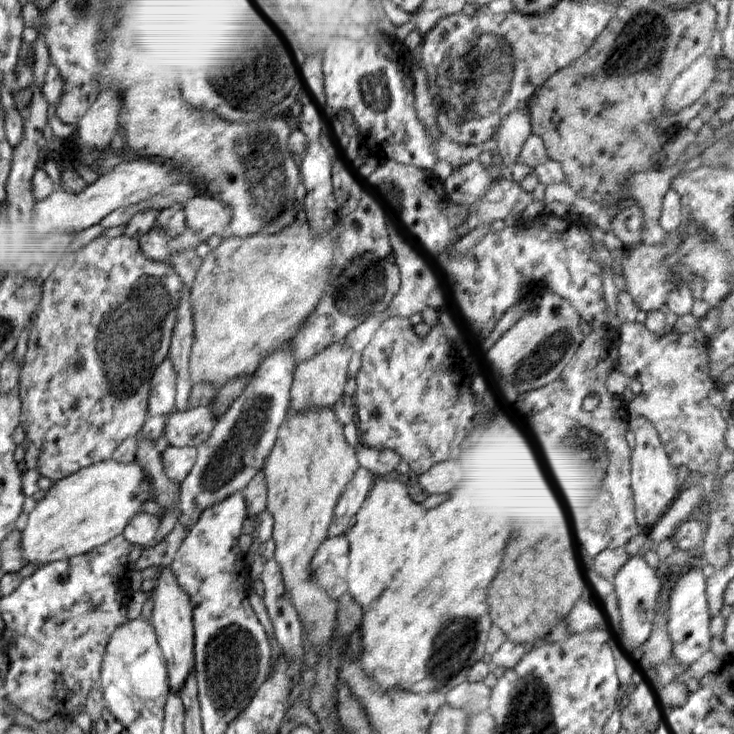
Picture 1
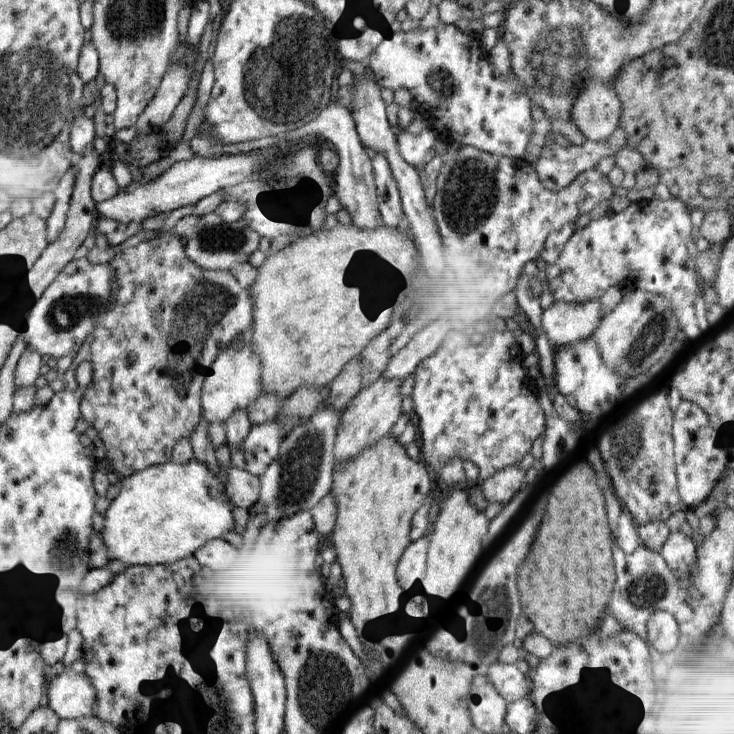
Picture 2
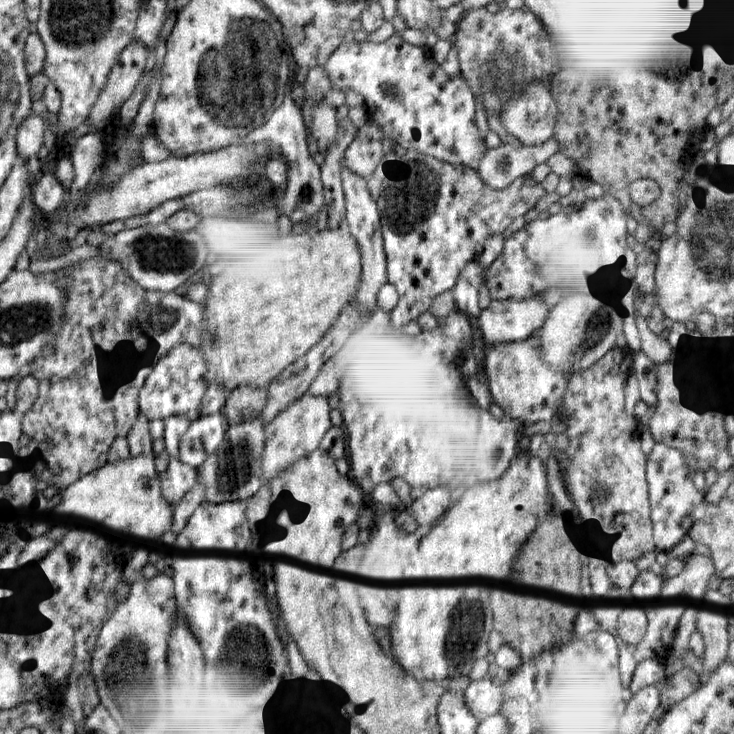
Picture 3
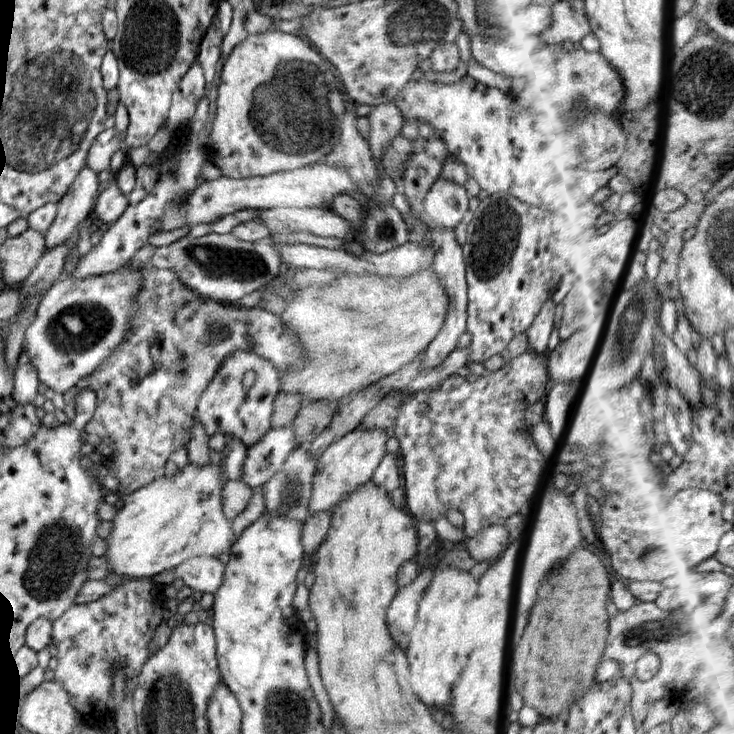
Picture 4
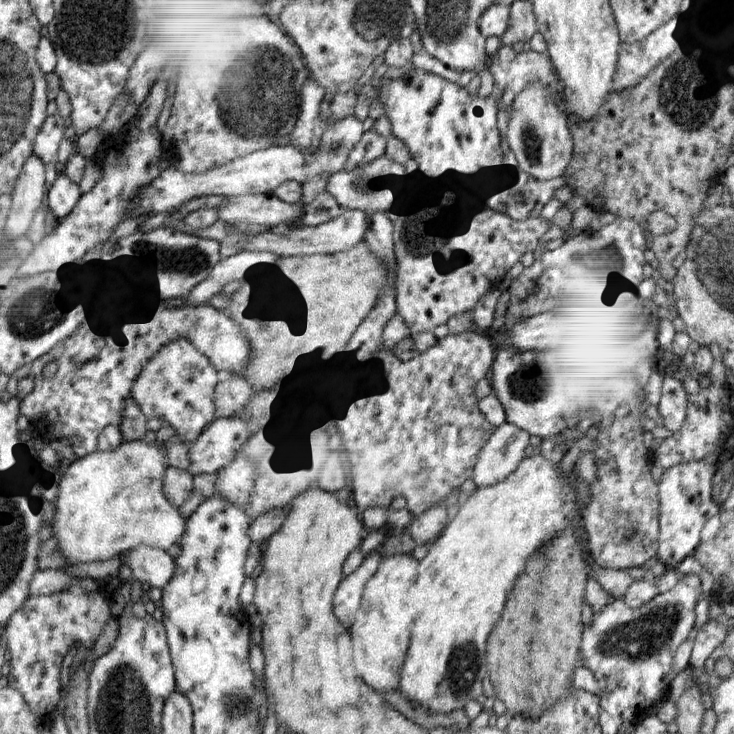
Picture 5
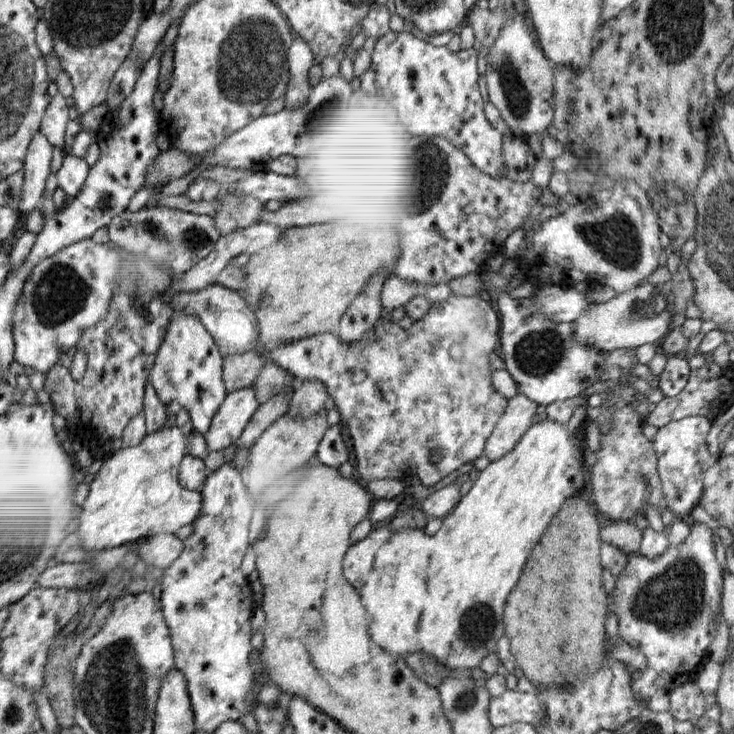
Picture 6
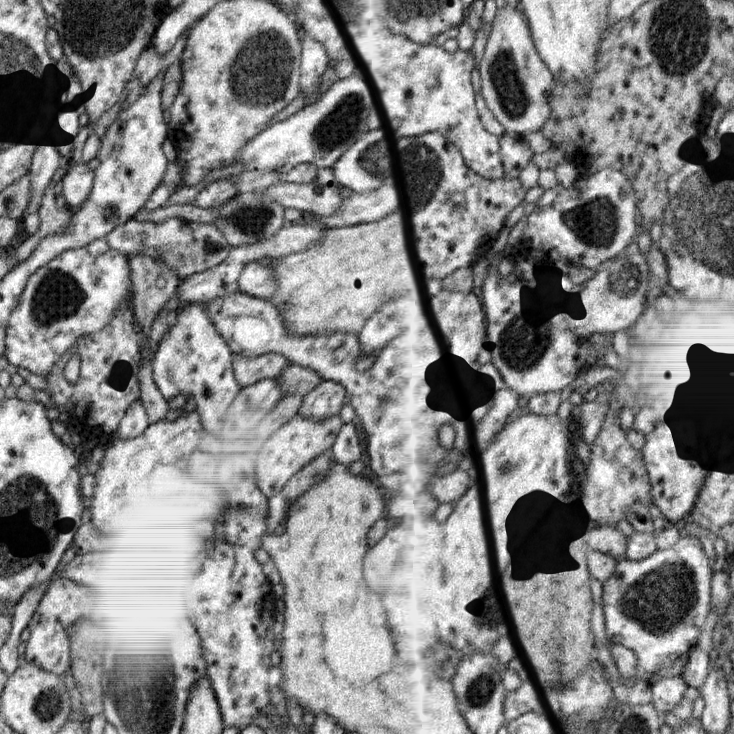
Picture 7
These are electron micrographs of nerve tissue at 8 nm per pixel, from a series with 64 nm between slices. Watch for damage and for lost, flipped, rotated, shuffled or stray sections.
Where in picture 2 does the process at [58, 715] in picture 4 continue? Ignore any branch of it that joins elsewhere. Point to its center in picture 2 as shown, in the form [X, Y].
[72, 696]

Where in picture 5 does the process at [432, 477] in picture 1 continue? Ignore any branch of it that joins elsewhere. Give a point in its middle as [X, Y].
[427, 527]

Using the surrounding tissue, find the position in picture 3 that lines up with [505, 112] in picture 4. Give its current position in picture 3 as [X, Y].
[428, 70]

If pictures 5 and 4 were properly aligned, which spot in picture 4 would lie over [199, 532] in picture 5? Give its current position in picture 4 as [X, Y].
[257, 541]

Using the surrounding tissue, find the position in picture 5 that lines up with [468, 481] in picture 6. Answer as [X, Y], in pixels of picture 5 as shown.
[456, 507]

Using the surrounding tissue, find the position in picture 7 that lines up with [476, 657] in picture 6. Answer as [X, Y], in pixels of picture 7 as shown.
[488, 649]

